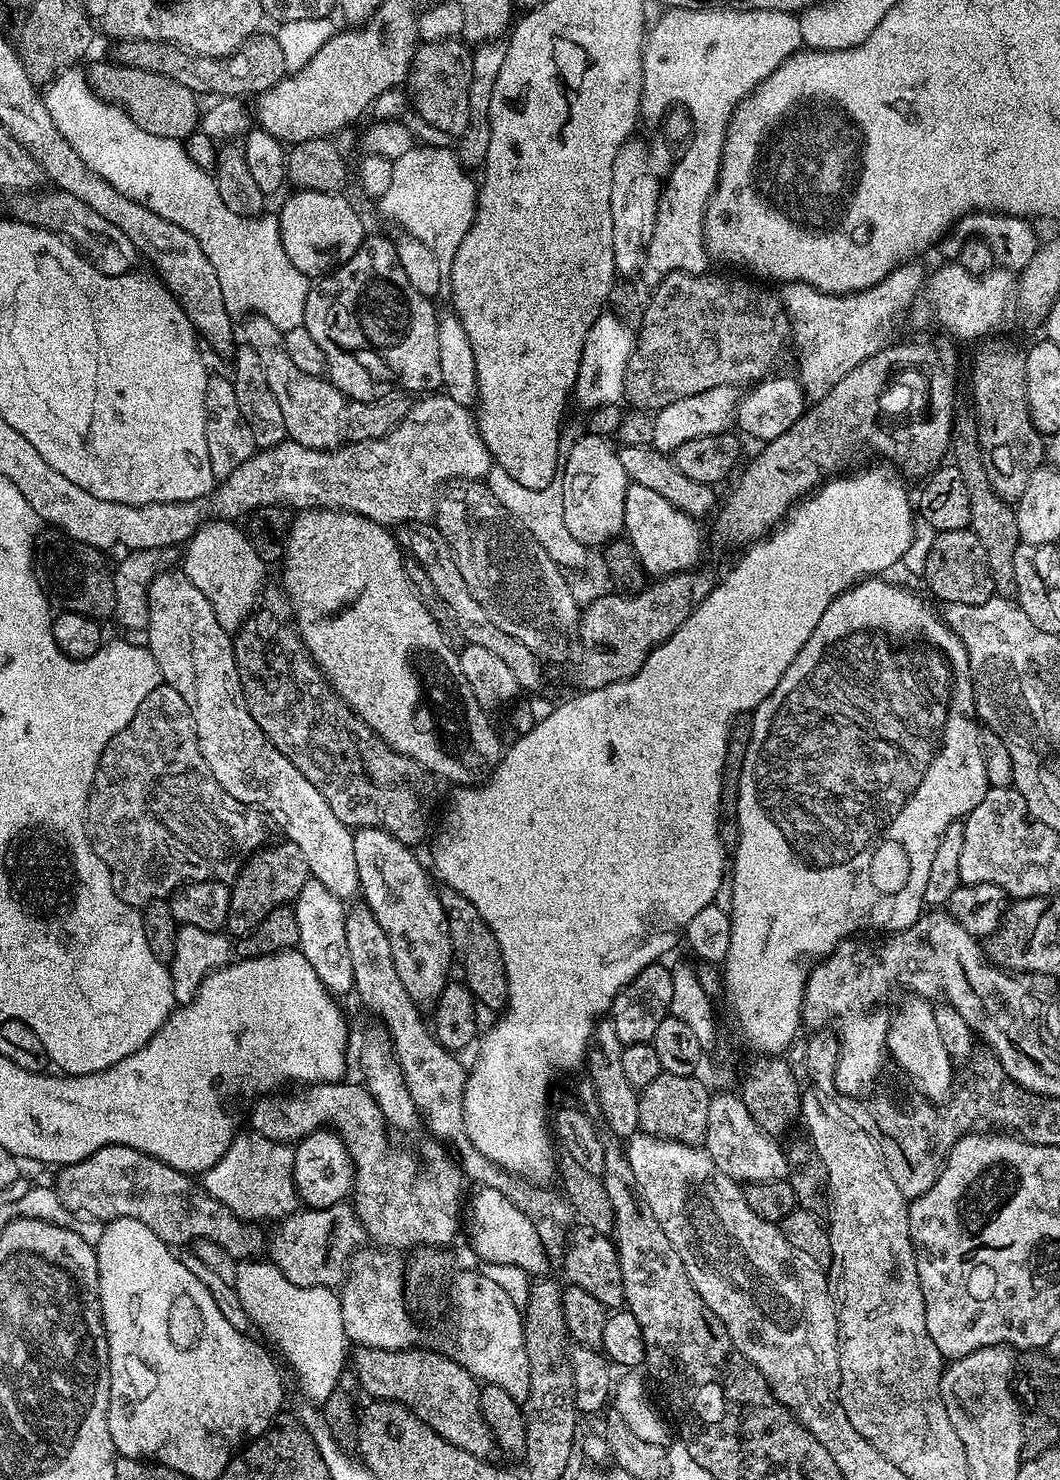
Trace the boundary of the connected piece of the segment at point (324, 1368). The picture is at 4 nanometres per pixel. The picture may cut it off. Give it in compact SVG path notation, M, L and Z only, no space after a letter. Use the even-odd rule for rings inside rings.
M249 1258L237 1263L238 1278L234 1285L242 1306L248 1311L249 1321L256 1324L276 1343L275 1351L284 1355L283 1363L296 1371L296 1380L300 1383L300 1392L305 1396L305 1401L320 1406L326 1398L330 1398L331 1391L338 1384L340 1373L345 1371L346 1356L344 1351L350 1348L350 1341L344 1333L344 1319L339 1295L331 1288L322 1292L292 1292L292 1283L280 1273L279 1268L271 1262L260 1258Z

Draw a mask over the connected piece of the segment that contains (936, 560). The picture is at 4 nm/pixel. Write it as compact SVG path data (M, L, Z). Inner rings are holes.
M971 527L963 528L962 530L950 530L949 532L936 532L934 538L936 541L928 548L928 557L924 560L924 576L928 579L928 588L934 595L940 599L940 602L944 604L981 604L987 600L991 600L996 592L996 583L994 578L990 574L990 566L988 565L988 559L986 558L986 550L982 546L982 542L978 542L978 534L974 534Z

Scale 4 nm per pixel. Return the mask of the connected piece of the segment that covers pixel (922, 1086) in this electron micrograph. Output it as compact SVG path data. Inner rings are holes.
M908 998L908 1001L897 1011L888 1027L887 1051L896 1059L896 1064L912 1079L919 1095L929 1102L944 1102L953 1095L952 1069L954 1063L942 1046L938 1034L933 1005L923 998Z

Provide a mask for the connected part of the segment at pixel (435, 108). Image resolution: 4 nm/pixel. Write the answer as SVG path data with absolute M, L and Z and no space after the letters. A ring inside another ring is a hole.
M459 39L441 44L421 43L412 59L406 81L411 103L416 103L415 115L432 127L433 133L459 138L470 123L470 82L472 81L473 49Z

